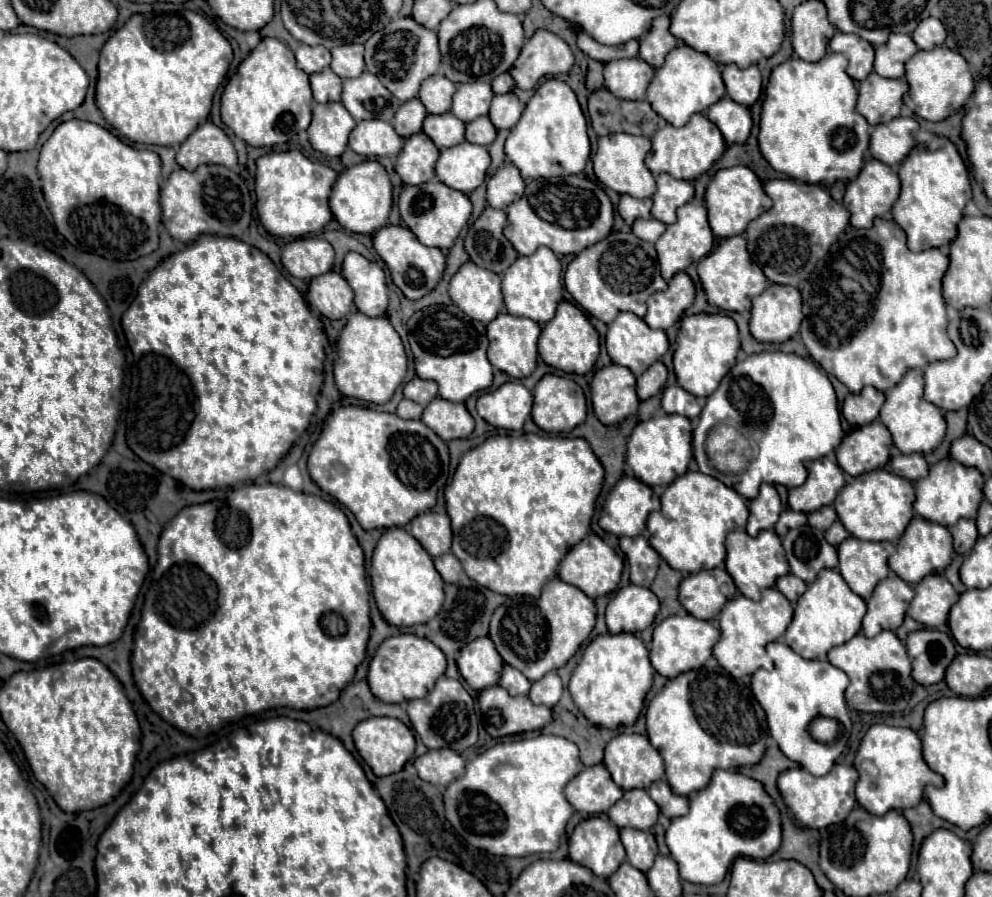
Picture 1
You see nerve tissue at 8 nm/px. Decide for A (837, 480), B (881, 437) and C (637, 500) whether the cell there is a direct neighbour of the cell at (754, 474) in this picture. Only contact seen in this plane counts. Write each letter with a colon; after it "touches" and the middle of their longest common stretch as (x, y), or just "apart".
A: touches (806, 470)
B: touches (839, 443)
C: apart

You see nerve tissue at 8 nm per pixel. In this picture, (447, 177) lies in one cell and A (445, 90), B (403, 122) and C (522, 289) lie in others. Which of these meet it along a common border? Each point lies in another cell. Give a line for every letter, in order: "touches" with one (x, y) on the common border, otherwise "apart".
A: apart
B: apart
C: apart

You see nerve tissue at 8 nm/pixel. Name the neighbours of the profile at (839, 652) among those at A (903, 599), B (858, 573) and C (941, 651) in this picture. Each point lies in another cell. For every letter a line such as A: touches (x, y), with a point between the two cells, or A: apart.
A: touches (877, 634)
B: apart
C: touches (910, 663)

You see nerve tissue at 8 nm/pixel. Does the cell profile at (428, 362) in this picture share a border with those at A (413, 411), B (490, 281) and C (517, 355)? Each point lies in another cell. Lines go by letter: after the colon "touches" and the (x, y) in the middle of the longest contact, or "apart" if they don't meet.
A: apart
B: touches (468, 316)
C: touches (487, 348)

